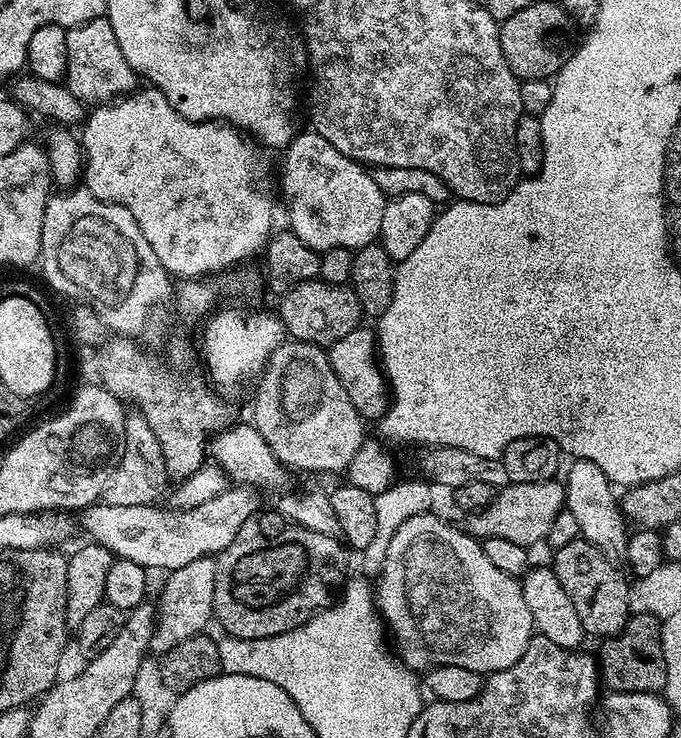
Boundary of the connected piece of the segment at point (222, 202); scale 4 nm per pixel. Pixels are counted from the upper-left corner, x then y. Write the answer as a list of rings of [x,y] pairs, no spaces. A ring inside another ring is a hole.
[[[151,86],[141,87],[139,90],[129,92],[106,104],[93,107],[87,113],[82,125],[82,184],[88,189],[94,198],[109,200],[112,204],[122,206],[134,214],[134,222],[138,222],[138,230],[150,242],[154,254],[158,254],[158,262],[169,274],[176,278],[212,278],[217,274],[223,274],[237,266],[243,265],[252,255],[259,253],[268,243],[268,237],[274,231],[272,225],[272,200],[260,189],[260,171],[264,164],[260,161],[261,149],[251,139],[246,138],[245,133],[239,128],[233,128],[219,120],[187,120],[166,102],[166,98],[156,88]]]

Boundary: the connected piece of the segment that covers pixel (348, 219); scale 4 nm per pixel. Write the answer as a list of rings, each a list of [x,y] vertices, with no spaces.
[[[314,130],[297,131],[296,136],[283,149],[284,156],[284,196],[288,199],[288,224],[287,227],[306,246],[316,252],[323,253],[335,248],[364,248],[367,244],[379,241],[382,230],[382,214],[386,197],[377,186],[372,177],[372,172],[357,160],[352,160],[346,154],[334,150],[326,138],[322,138]]]

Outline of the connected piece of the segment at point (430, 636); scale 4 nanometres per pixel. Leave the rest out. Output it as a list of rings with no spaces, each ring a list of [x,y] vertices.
[[[429,511],[420,512],[417,516],[406,518],[406,522],[402,522],[402,526],[398,526],[398,530],[394,530],[394,538],[390,538],[390,546],[386,546],[386,558],[378,573],[380,581],[375,581],[374,584],[376,607],[387,631],[390,633],[395,655],[403,660],[404,667],[412,669],[417,674],[423,674],[429,668],[435,668],[438,664],[457,664],[466,670],[481,674],[506,670],[506,666],[514,666],[514,662],[518,662],[518,658],[522,658],[522,654],[526,654],[528,645],[534,639],[534,625],[530,614],[530,606],[526,606],[521,581],[515,576],[508,576],[502,570],[498,570],[498,566],[494,566],[494,562],[490,562],[490,558],[484,553],[483,543],[477,537],[464,530],[459,532],[456,528],[458,527],[432,516]]]

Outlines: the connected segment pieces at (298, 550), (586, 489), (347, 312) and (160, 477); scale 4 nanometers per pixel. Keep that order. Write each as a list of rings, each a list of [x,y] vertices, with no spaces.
[[[276,510],[252,516],[235,535],[234,542],[215,557],[215,623],[220,623],[227,635],[238,638],[270,638],[302,626],[311,616],[329,608],[346,583],[344,548],[340,544],[339,539],[301,528]]]
[[[573,459],[571,463],[572,469],[569,470],[568,480],[566,479],[564,484],[566,510],[574,514],[574,519],[578,521],[581,537],[596,546],[610,562],[619,565],[626,558],[626,542],[630,528],[624,513],[620,511],[617,493],[612,493],[614,485],[594,462]]]
[[[319,278],[307,280],[283,293],[279,300],[280,321],[284,323],[285,333],[293,340],[329,346],[362,324],[358,294],[348,284],[328,284]]]
[[[132,410],[124,418],[124,446],[118,467],[102,490],[100,500],[106,506],[146,506],[156,504],[159,496],[169,487],[170,477],[166,470],[166,458],[162,458],[162,446],[150,430],[150,422],[139,412]]]

